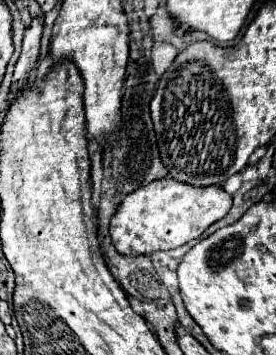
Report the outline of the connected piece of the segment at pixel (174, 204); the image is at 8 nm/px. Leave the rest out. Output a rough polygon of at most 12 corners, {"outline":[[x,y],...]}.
{"outline":[[164,177],[126,195],[110,223],[128,257],[176,249],[232,197]]}

